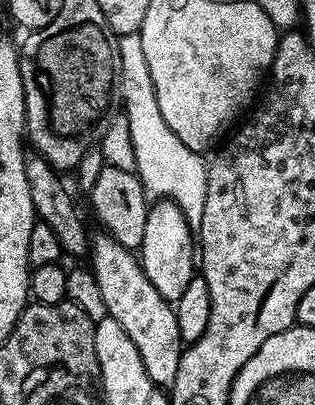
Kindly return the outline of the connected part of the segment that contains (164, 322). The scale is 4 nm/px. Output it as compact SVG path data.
M101 231L98 234L98 237L96 234L91 241L91 258L93 257L91 272L99 287L103 303L106 305L108 316L113 317L115 323L119 323L119 327L123 327L123 331L131 335L131 343L139 347L139 359L143 359L143 367L154 386L172 387L175 383L175 375L179 375L179 359L183 352L183 342L179 335L179 323L174 306L165 301L163 295L159 295L159 291L155 291L151 279L147 279L147 275L141 270L140 260L130 250L121 246L108 233Z

